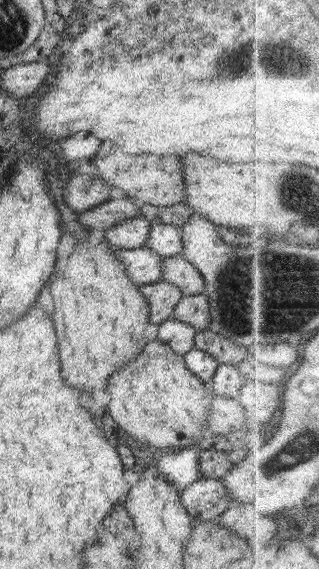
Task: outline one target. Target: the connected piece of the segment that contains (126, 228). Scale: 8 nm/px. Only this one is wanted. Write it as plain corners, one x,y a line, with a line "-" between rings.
142,216
128,218
116,226
106,229
105,237
116,249
138,249
146,247
150,226
150,221

